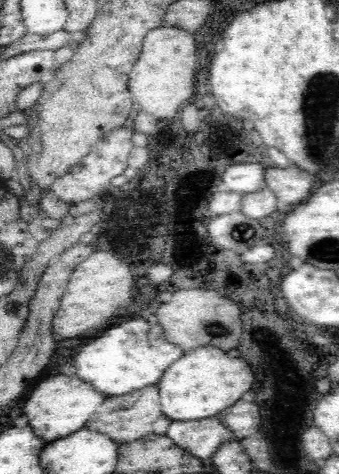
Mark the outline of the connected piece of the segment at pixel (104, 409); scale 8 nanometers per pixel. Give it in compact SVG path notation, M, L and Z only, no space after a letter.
M152 385L120 396L107 396L98 406L98 410L90 416L86 426L90 430L108 434L108 437L118 444L138 441L150 433L165 435L171 420L156 408L159 406L158 400L158 387Z

